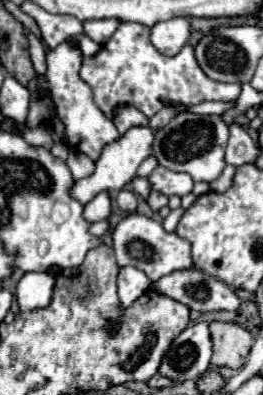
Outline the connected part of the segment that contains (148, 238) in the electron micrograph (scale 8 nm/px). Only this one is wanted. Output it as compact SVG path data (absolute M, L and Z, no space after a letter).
M131 214L123 218L113 228L113 250L115 250L119 266L139 268L147 274L151 282L159 280L161 276L167 276L169 272L195 268L191 258L191 244L185 238L177 236L177 232L165 232L161 222L147 216L139 216L139 214Z

